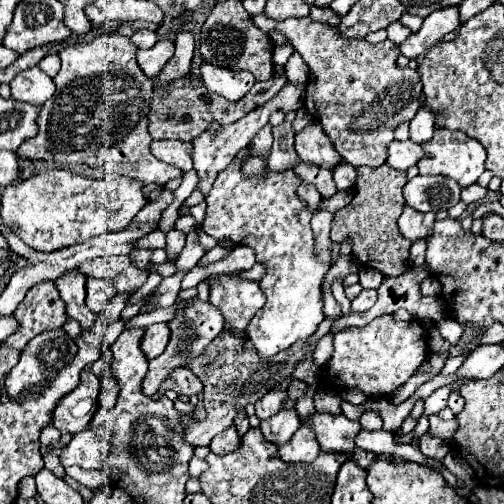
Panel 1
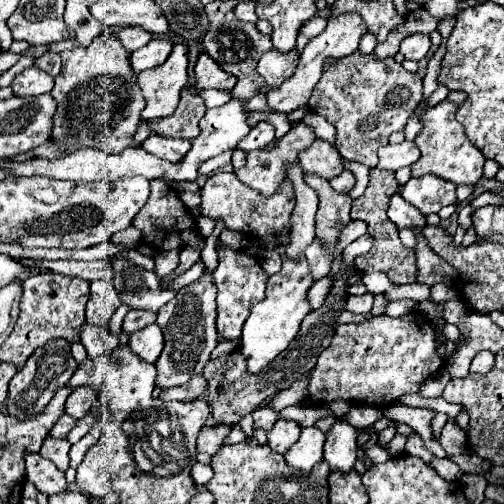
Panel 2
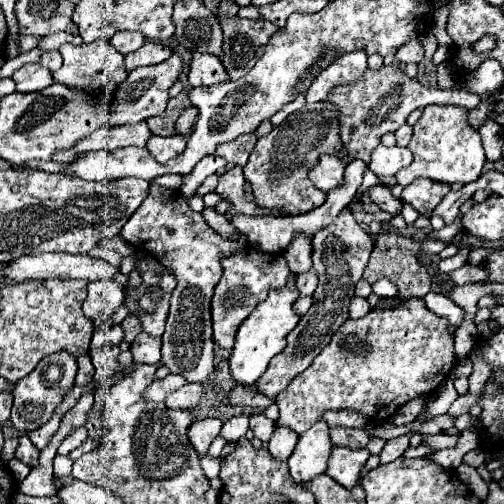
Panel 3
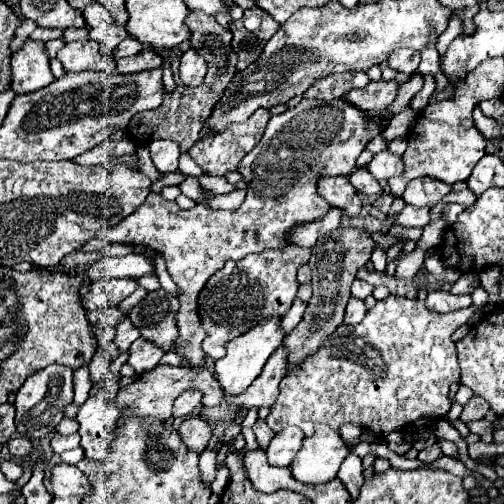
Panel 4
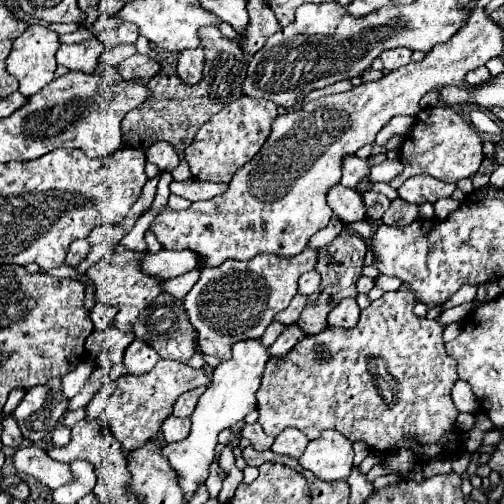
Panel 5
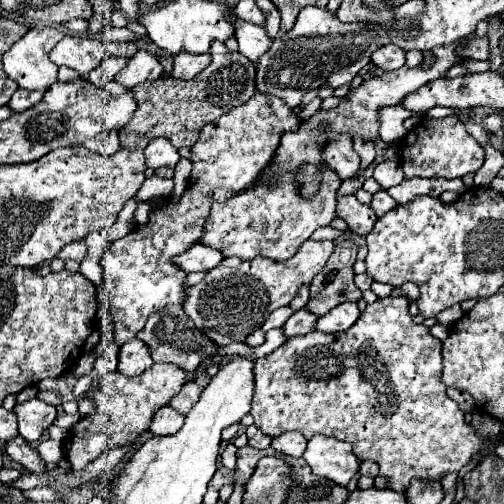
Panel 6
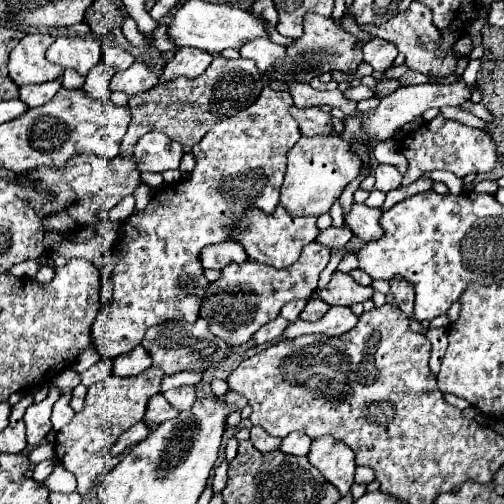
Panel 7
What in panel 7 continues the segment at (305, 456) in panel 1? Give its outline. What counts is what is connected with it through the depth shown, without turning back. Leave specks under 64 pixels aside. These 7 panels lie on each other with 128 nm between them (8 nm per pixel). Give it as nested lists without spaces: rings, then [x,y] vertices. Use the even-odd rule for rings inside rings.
[[[322,436],[312,440],[308,460],[314,468],[318,468],[324,478],[338,488],[342,496],[348,494],[354,484],[354,452],[340,440],[332,436]]]

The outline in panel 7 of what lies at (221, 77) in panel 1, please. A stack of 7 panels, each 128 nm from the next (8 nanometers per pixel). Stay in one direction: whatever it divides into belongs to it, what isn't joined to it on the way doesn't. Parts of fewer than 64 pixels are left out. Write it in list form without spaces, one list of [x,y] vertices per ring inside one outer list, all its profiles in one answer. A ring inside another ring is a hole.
[[[180,48],[174,58],[166,64],[164,68],[164,80],[174,80],[178,76],[186,76],[186,78],[196,78],[200,76],[212,62],[212,56],[204,50],[196,50],[196,48]]]

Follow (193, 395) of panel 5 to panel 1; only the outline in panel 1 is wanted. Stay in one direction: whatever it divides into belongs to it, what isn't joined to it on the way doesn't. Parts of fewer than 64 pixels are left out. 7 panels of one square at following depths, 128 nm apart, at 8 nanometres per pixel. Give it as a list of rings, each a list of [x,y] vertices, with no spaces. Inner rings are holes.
[[[174,368],[174,370],[170,372],[170,376],[168,376],[168,378],[162,382],[162,386],[160,386],[160,392],[164,392],[164,390],[174,390],[174,392],[178,392],[178,394],[192,396],[192,394],[202,392],[202,384],[200,384],[200,380],[198,380],[192,372],[188,372],[186,368]]]

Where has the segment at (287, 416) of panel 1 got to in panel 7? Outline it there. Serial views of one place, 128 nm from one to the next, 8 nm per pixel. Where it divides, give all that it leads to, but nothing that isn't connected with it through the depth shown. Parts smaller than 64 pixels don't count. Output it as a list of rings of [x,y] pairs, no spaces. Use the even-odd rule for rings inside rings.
[[[292,432],[282,440],[280,450],[292,456],[306,456],[310,450],[310,444],[312,444],[312,438],[308,438],[304,432]]]

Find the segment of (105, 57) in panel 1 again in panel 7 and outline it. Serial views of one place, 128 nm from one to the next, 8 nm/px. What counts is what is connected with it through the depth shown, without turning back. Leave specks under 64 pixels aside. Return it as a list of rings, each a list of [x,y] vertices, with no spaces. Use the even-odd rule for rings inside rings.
[[[60,36],[46,50],[46,58],[62,68],[72,68],[78,74],[86,76],[88,70],[100,62],[102,46],[94,38],[80,36]]]

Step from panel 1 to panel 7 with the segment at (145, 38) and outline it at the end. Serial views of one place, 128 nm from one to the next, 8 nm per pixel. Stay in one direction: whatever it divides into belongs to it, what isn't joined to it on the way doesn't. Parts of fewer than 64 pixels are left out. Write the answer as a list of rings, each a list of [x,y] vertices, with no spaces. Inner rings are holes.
[[[100,60],[100,64],[96,64],[92,68],[92,72],[88,72],[84,92],[92,98],[110,100],[110,80],[112,80],[114,72],[116,70],[110,64],[106,64],[106,60]]]

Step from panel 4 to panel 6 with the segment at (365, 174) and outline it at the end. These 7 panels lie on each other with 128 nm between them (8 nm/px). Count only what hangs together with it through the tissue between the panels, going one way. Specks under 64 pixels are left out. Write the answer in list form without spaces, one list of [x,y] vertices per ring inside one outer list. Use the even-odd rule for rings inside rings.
[[[340,136],[336,142],[324,146],[324,160],[332,170],[338,172],[342,180],[348,180],[360,170],[360,156],[352,148],[352,140],[348,136]]]

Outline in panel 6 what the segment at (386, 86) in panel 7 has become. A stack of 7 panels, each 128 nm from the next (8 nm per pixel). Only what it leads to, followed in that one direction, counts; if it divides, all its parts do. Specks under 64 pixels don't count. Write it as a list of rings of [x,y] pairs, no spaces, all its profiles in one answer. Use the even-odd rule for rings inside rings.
[[[468,34],[464,40],[458,40],[458,44],[452,46],[438,46],[432,48],[434,64],[430,68],[414,66],[414,68],[400,68],[394,72],[384,72],[382,76],[366,78],[358,88],[354,88],[344,102],[330,110],[318,110],[308,120],[300,122],[300,128],[294,132],[284,132],[276,156],[264,170],[264,174],[258,176],[256,184],[252,188],[246,188],[244,192],[238,192],[226,202],[216,202],[210,208],[208,220],[204,222],[204,236],[198,240],[204,246],[220,250],[226,258],[238,256],[242,260],[252,260],[256,256],[266,256],[276,262],[292,258],[298,248],[312,236],[312,232],[320,226],[328,226],[336,218],[336,190],[340,188],[342,180],[334,170],[328,168],[324,172],[324,184],[320,184],[320,192],[316,196],[304,198],[300,192],[296,192],[296,172],[304,164],[322,164],[322,152],[320,144],[328,140],[336,140],[336,134],[350,134],[360,136],[362,140],[376,140],[378,128],[380,128],[380,108],[384,106],[396,106],[402,104],[404,96],[416,92],[420,86],[446,78],[446,72],[464,62],[464,60],[488,60],[490,48],[488,48],[488,36]],[[462,46],[462,52],[458,54],[458,48]]]

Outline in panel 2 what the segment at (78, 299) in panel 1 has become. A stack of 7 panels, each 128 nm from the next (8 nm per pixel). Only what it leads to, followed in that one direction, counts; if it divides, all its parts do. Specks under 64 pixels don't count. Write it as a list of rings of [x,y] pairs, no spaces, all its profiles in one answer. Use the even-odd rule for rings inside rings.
[[[84,322],[84,328],[80,330],[80,342],[88,350],[90,358],[96,358],[96,356],[100,356],[100,354],[104,354],[108,350],[108,346],[102,340],[102,336],[106,332],[108,332],[108,328],[96,328],[96,326]]]

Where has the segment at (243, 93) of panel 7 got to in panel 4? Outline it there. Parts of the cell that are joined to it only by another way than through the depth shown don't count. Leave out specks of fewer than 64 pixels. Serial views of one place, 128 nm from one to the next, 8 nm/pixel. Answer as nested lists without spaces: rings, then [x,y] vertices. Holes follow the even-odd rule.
[[[196,10],[188,12],[186,24],[190,28],[190,40],[188,42],[208,62],[208,74],[204,78],[204,84],[200,84],[196,88],[176,86],[176,90],[172,94],[164,94],[164,102],[160,108],[150,110],[150,112],[140,112],[134,116],[134,120],[130,122],[126,132],[138,146],[146,146],[156,138],[170,138],[170,140],[176,140],[180,144],[182,152],[188,152],[198,142],[200,130],[204,128],[204,122],[208,120],[214,104],[220,100],[220,96],[224,94],[224,88],[230,84],[230,80],[236,74],[238,58],[230,46],[232,32],[222,28],[214,16],[210,16],[206,12],[196,12]]]

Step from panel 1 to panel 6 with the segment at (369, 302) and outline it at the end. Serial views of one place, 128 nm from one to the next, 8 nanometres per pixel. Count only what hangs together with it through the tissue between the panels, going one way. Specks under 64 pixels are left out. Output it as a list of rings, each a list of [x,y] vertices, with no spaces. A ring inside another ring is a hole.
[[[344,302],[344,304],[338,304],[336,308],[332,308],[332,312],[328,312],[326,316],[322,316],[316,322],[316,328],[320,332],[342,332],[342,330],[348,330],[358,318],[360,318],[358,304]]]

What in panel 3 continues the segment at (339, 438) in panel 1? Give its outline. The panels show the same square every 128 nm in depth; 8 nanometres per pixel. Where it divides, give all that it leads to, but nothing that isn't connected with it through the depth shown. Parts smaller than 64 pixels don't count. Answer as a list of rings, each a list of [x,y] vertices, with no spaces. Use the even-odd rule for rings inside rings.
[[[332,446],[332,456],[328,460],[326,474],[344,488],[354,488],[354,484],[360,480],[360,470],[366,464],[368,456],[370,456],[368,450],[350,450],[344,446]]]

